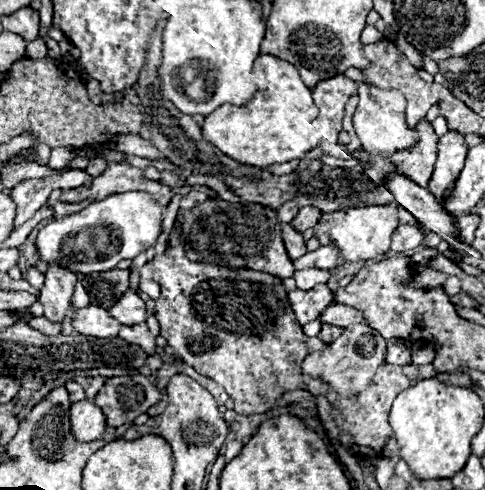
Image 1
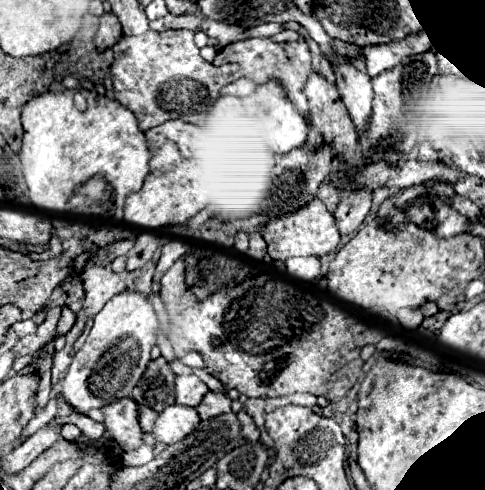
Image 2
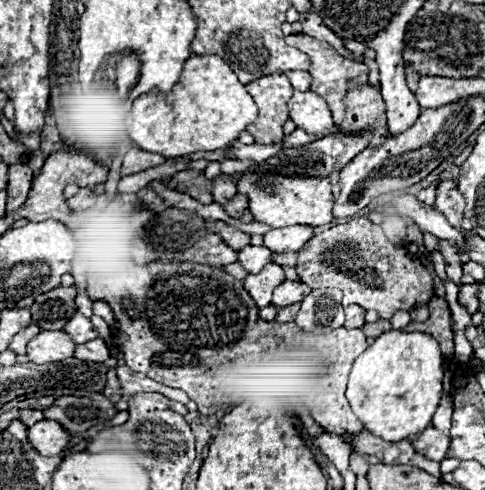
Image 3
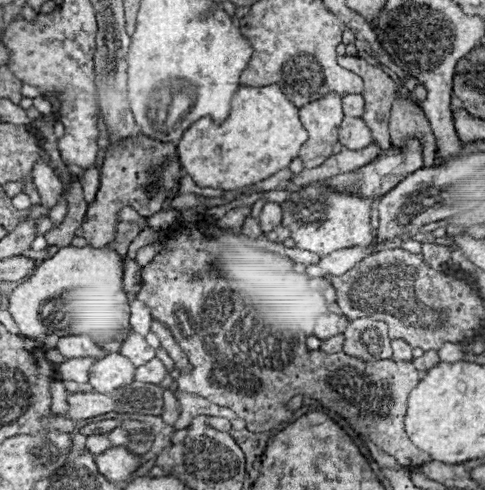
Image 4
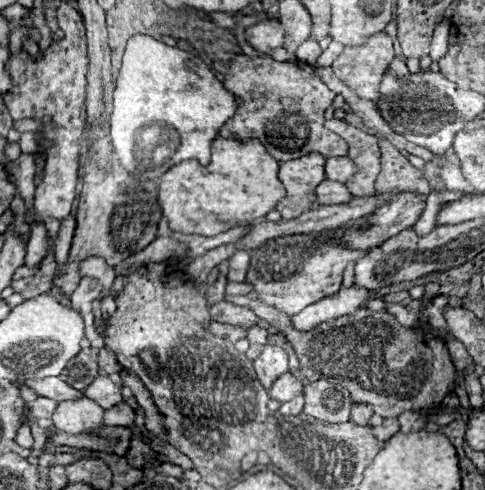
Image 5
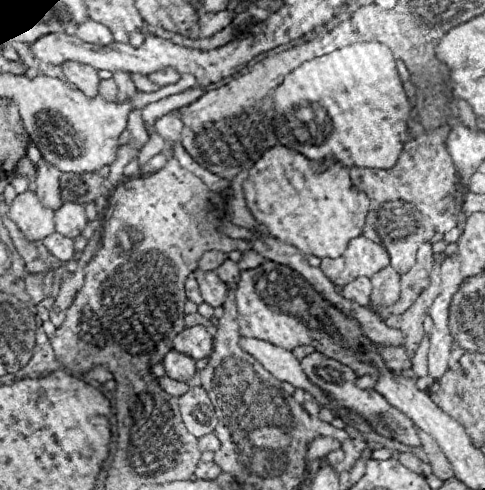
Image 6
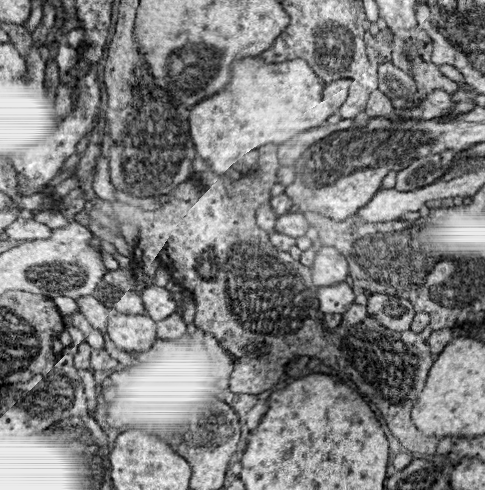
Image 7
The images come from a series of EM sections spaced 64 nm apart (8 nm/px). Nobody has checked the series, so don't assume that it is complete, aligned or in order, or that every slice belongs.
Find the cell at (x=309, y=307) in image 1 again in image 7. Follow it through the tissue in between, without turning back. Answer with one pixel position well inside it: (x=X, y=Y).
(x=331, y=267)

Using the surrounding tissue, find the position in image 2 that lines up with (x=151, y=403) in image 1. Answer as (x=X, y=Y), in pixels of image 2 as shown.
(x=264, y=457)

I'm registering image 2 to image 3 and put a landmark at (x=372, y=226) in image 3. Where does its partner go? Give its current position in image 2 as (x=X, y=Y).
(x=387, y=218)

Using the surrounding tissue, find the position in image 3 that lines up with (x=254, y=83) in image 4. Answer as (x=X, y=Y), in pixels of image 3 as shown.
(x=203, y=50)

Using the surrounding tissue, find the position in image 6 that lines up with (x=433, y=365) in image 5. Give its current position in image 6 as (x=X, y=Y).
(x=279, y=472)

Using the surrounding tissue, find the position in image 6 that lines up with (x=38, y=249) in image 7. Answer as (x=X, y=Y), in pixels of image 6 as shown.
(x=73, y=103)

